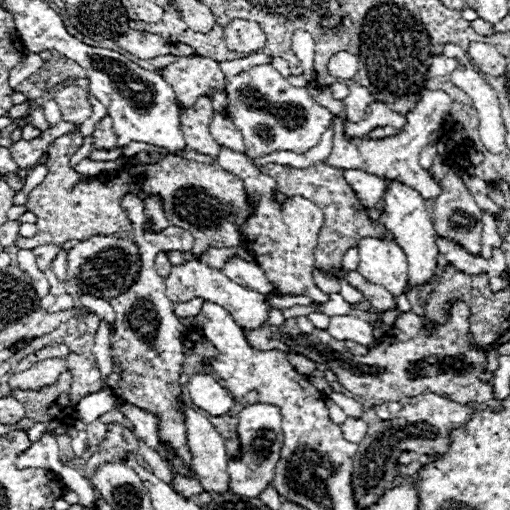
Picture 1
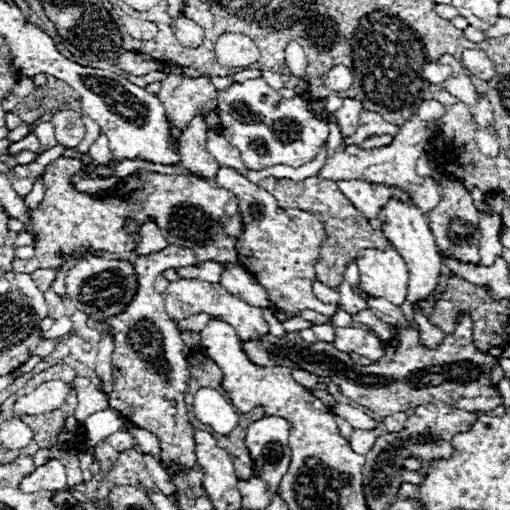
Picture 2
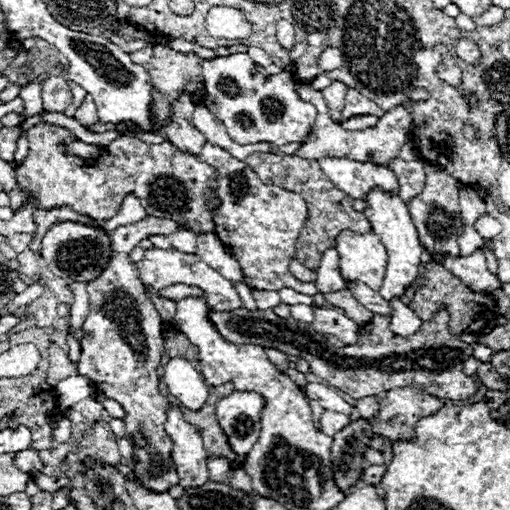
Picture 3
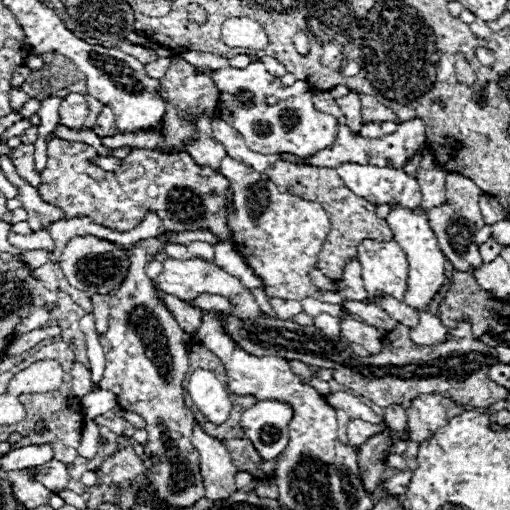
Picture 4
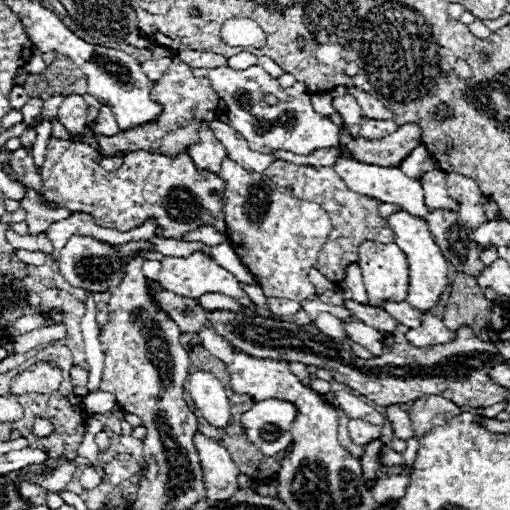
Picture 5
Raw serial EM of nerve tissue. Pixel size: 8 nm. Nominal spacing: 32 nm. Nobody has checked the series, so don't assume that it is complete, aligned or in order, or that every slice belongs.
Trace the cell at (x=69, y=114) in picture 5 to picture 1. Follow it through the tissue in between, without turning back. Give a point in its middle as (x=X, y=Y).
(x=76, y=108)

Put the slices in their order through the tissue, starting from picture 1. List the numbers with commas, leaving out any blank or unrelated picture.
1, 2, 3, 4, 5

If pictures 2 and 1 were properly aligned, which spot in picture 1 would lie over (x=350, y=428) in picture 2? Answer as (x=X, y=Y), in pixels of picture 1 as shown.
(x=344, y=417)

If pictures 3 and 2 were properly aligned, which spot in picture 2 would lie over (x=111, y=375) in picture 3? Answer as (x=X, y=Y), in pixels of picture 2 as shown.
(x=140, y=407)

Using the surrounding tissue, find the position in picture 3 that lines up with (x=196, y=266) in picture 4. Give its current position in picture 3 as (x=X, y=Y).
(x=175, y=254)

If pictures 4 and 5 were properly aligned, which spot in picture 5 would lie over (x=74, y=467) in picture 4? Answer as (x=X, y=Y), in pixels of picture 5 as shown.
(x=74, y=467)

